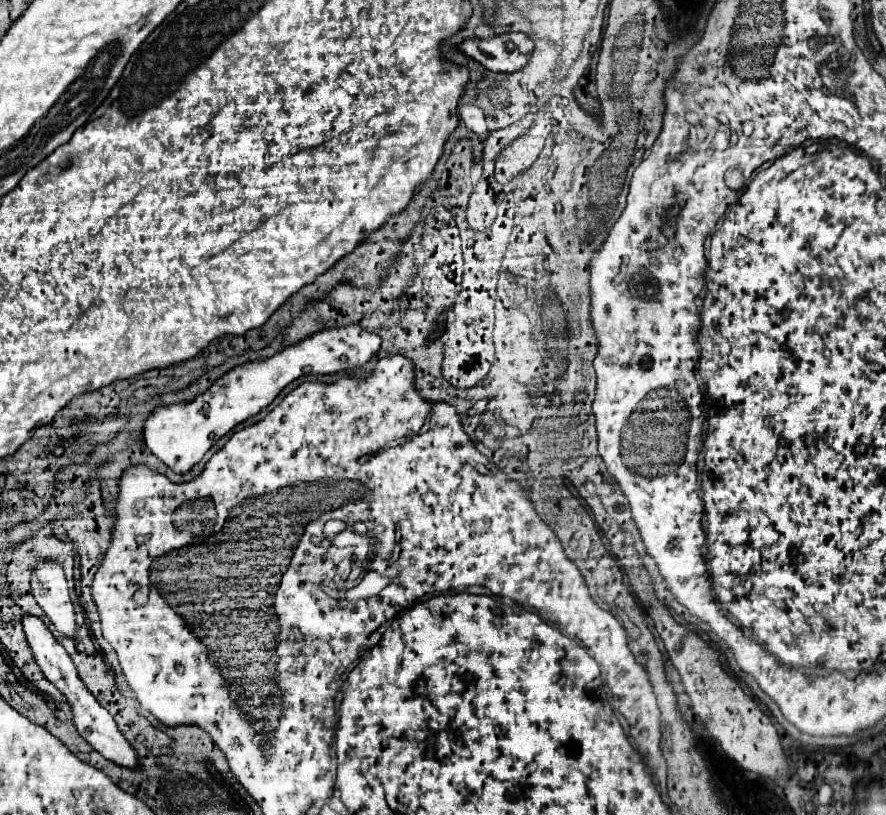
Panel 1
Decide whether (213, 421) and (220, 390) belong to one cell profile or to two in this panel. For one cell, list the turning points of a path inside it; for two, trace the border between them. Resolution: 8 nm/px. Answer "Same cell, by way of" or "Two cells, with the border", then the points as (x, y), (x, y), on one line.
Same cell, by way of (215, 406)

